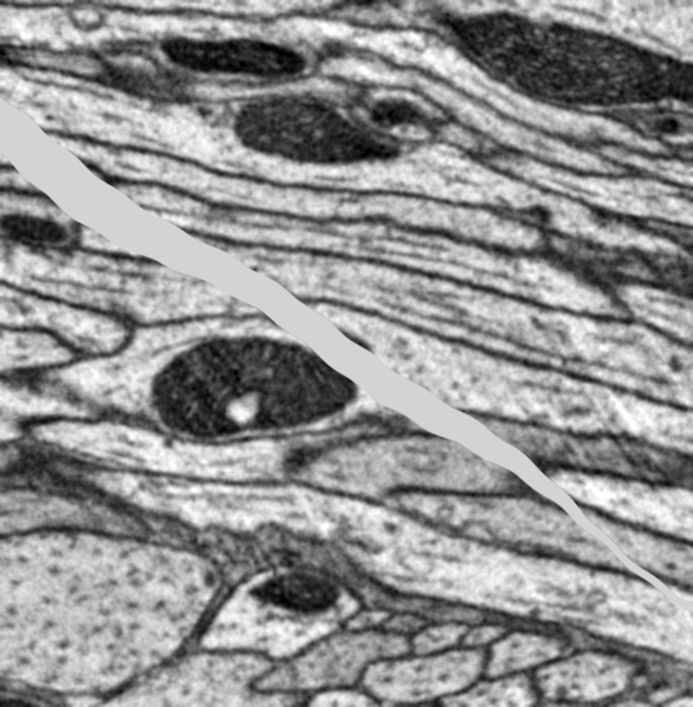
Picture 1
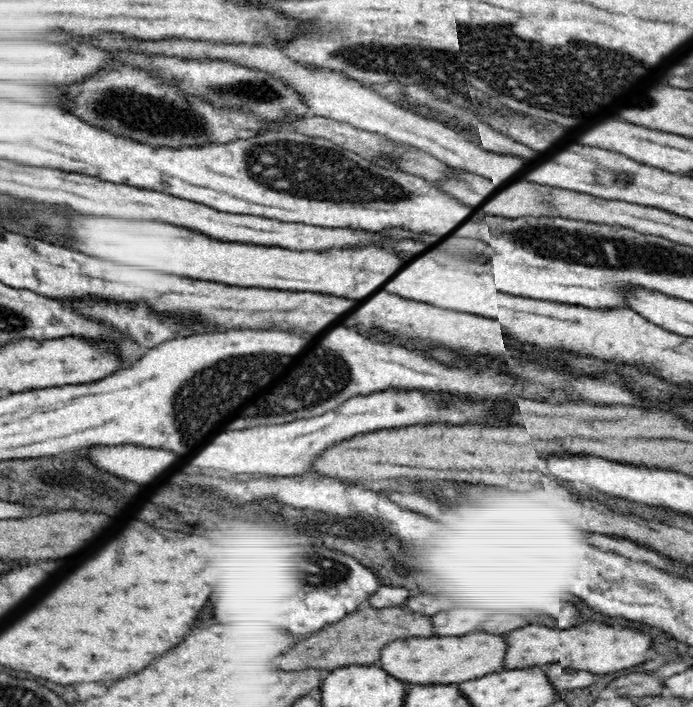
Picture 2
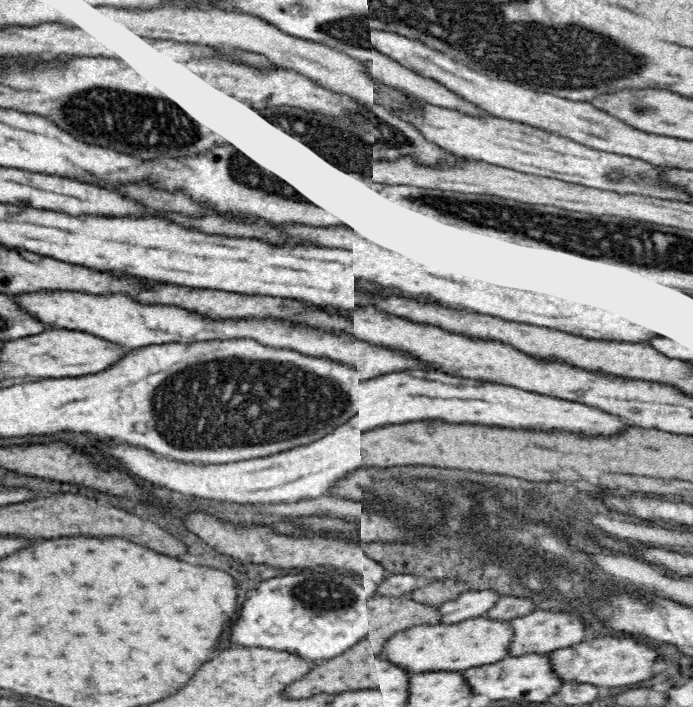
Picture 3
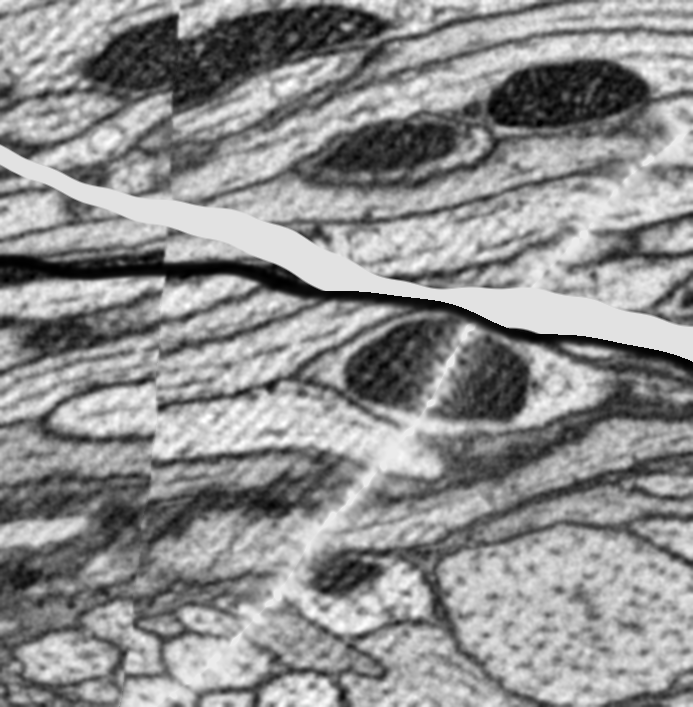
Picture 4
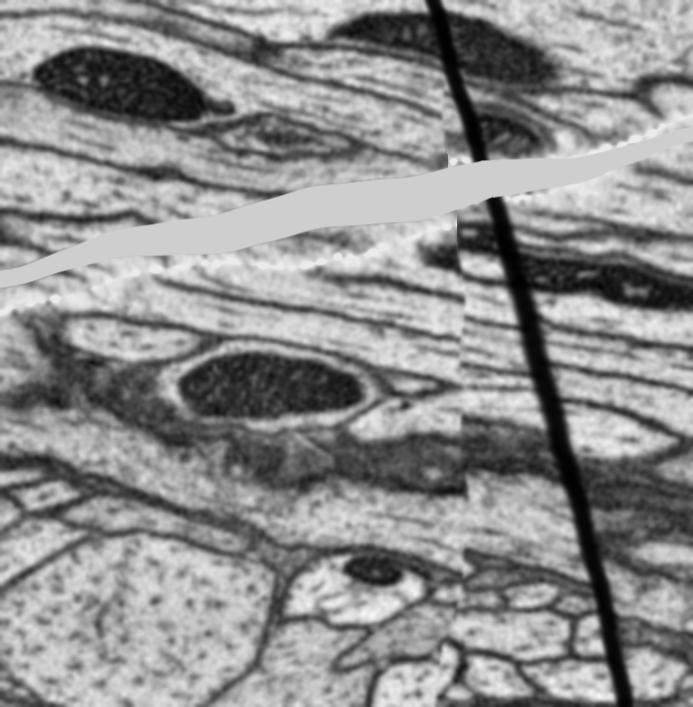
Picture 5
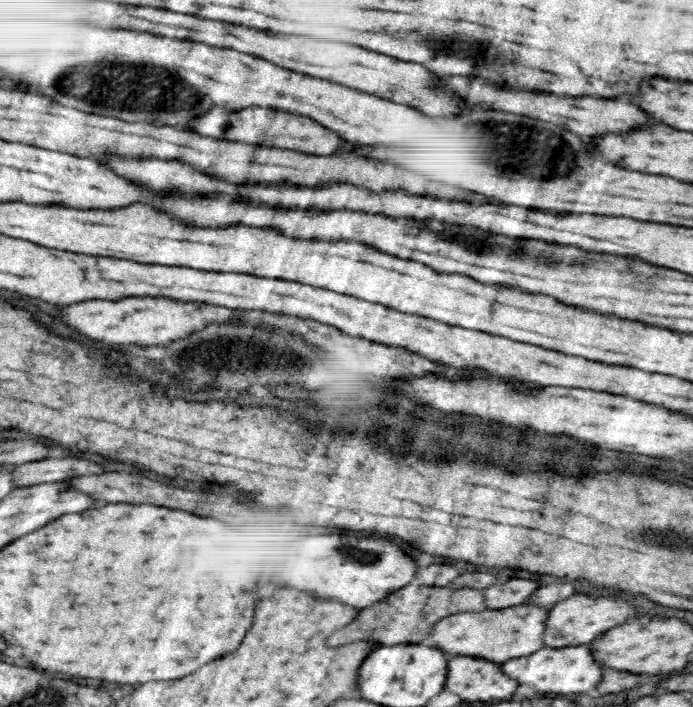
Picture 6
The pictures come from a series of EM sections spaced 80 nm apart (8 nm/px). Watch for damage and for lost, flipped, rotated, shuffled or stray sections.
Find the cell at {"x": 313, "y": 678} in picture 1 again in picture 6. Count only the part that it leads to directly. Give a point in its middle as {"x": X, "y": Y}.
{"x": 407, "y": 617}

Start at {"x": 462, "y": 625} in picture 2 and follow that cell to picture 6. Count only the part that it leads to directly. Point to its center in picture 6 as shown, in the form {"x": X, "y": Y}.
{"x": 513, "y": 592}

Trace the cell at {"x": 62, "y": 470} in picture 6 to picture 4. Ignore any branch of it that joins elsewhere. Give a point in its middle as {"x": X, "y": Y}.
{"x": 665, "y": 485}

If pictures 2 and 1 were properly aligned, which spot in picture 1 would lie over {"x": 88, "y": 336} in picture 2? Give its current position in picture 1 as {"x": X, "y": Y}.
{"x": 61, "y": 322}

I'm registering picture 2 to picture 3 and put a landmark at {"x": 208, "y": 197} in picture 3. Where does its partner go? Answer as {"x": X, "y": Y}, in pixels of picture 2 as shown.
{"x": 230, "y": 195}

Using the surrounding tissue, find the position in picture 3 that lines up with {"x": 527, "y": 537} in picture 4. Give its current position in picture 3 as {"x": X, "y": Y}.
{"x": 153, "y": 549}

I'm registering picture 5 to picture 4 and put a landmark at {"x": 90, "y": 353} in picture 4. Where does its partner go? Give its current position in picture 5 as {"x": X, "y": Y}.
{"x": 597, "y": 378}

